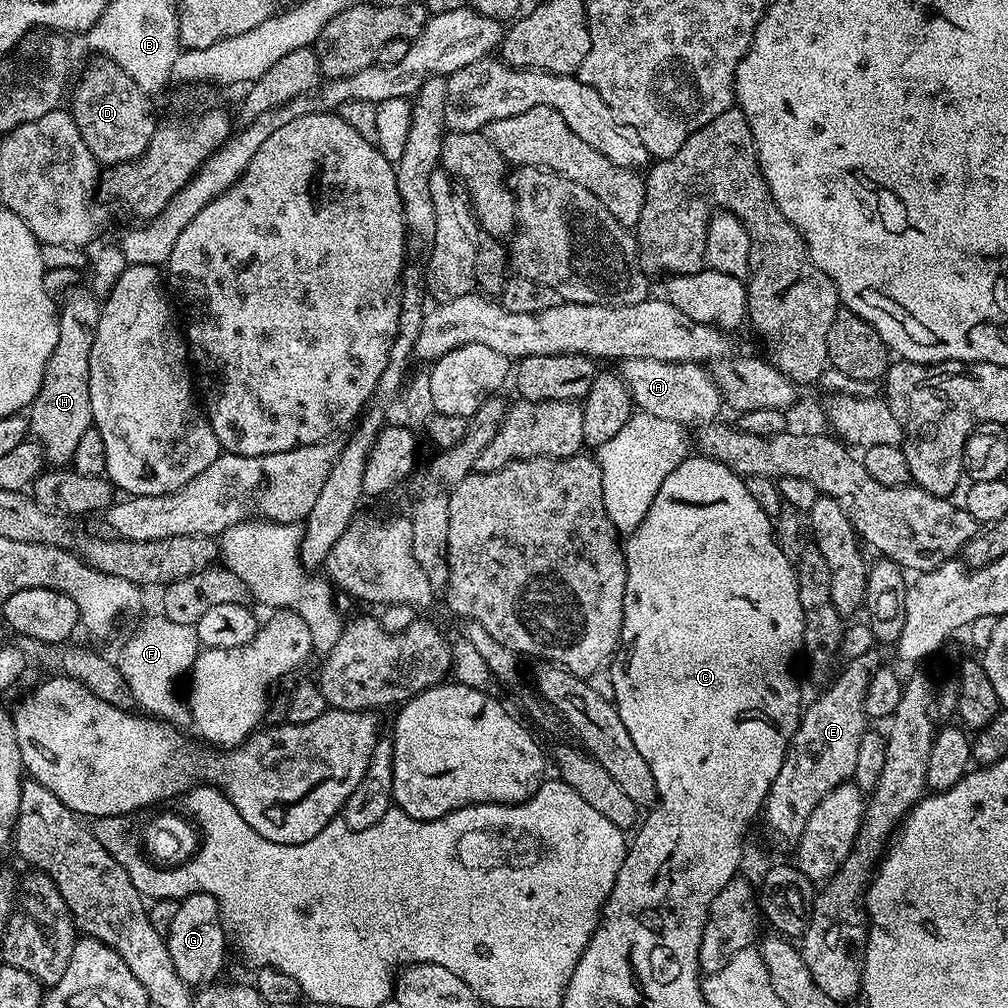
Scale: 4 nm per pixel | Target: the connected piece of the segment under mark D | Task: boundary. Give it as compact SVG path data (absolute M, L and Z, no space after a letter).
M100 58L97 61L93 68L81 74L77 84L75 81L70 92L70 115L82 134L82 142L90 146L90 154L94 154L97 164L123 166L139 160L148 151L158 120L152 117L149 93L141 90L130 74L111 60Z

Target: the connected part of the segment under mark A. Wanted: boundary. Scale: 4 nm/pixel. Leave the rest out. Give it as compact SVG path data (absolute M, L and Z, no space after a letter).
M626 359L621 361L621 364L618 368L619 375L622 376L624 380L624 384L627 385L628 391L632 394L632 401L637 406L639 411L643 411L646 413L653 414L653 416L658 418L666 418L667 421L676 421L679 424L685 426L691 426L692 423L698 422L697 424L705 424L711 423L717 419L716 414L719 412L720 408L722 409L723 405L723 396L720 394L720 391L717 388L717 384L713 382L713 378L711 373L703 366L693 363L692 361L688 361L686 363L666 363L662 362L660 359Z

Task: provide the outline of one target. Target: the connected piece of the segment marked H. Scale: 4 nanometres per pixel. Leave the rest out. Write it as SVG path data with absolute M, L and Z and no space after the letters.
M91 291L72 292L59 305L58 346L46 362L42 386L27 409L31 439L40 444L45 461L52 466L71 465L82 434L93 427L90 406L90 346L98 334L101 301Z

